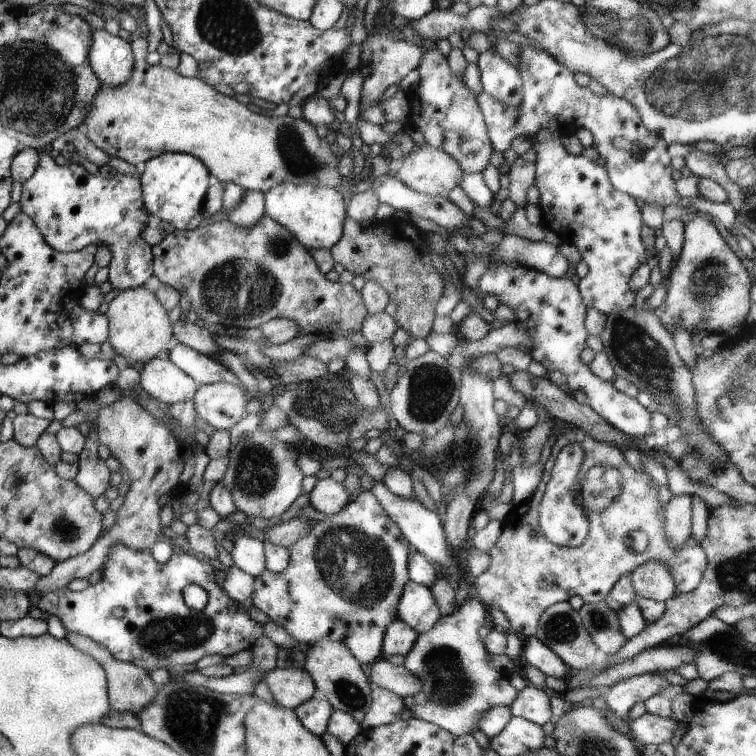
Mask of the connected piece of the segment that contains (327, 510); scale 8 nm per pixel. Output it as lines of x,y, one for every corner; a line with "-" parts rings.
332,479
317,480
312,491
308,493
310,504
326,515
340,512
346,506
348,500
351,501
349,495
350,493
342,483

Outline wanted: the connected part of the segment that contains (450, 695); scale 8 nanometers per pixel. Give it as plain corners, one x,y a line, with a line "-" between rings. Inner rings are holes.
467,597
457,606
451,615
444,615
436,626
425,634
419,634
415,646
405,656
404,666
411,669
421,681
422,690
416,693
417,702
412,712
418,719
438,725
441,729
452,733
455,737
479,730
480,718
492,707
509,707
515,700
518,691
508,683
508,671
498,671
488,664
489,652
478,635
480,627
486,622
486,605
479,598

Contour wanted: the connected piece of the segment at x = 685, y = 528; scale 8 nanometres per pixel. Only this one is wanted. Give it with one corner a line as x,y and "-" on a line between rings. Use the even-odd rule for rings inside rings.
680,494
673,496
664,506
667,537
677,549
681,549
681,546
684,546
684,543
692,534
690,522
692,520
691,501
691,495

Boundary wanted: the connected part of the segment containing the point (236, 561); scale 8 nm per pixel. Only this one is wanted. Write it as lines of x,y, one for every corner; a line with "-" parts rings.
241,530
234,534
237,538
232,541
233,547
230,551
233,564
254,578
262,573
266,574
264,543

